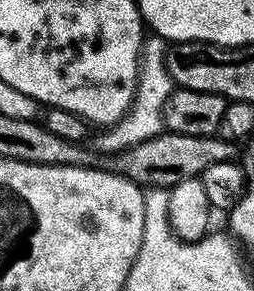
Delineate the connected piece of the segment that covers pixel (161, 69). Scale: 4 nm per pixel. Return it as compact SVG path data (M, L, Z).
M149 35L141 47L141 70L137 73L137 90L133 96L133 105L126 111L122 121L118 121L101 137L100 148L120 151L147 139L157 137L165 129L165 106L175 88L173 76L167 68L167 42L165 38Z

